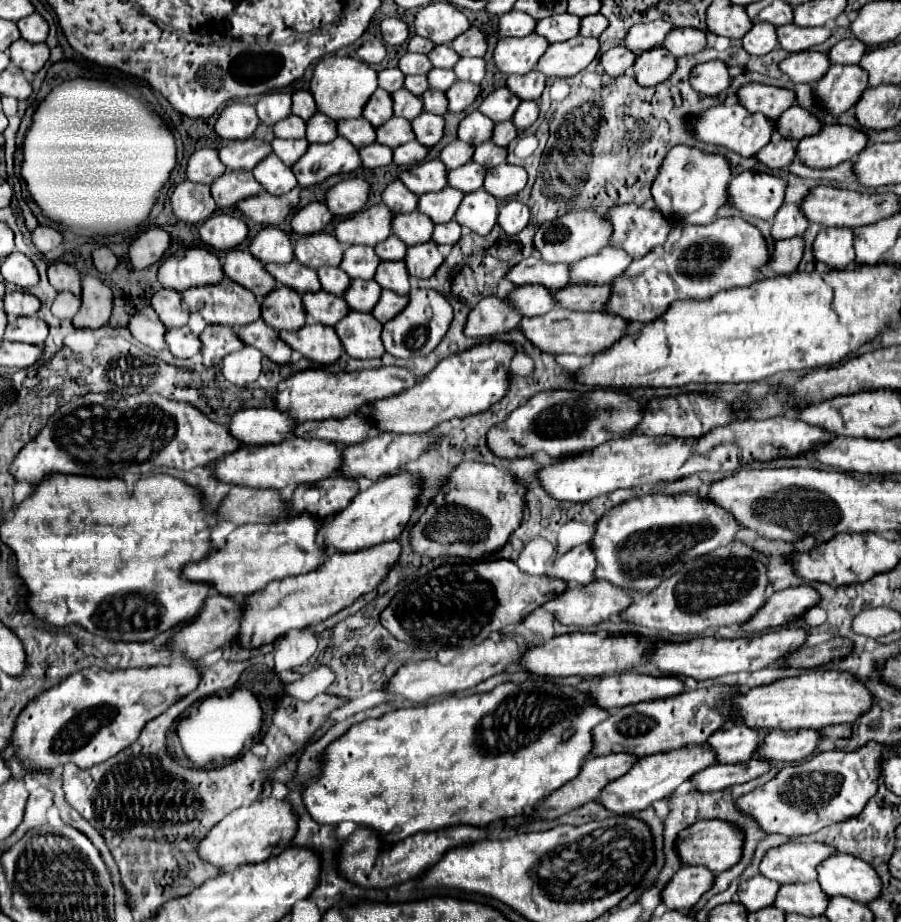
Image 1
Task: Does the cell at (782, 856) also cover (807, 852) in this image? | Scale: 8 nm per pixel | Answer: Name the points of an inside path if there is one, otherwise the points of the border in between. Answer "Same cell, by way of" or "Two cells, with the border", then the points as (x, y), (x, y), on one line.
Same cell, by way of (794, 852)

